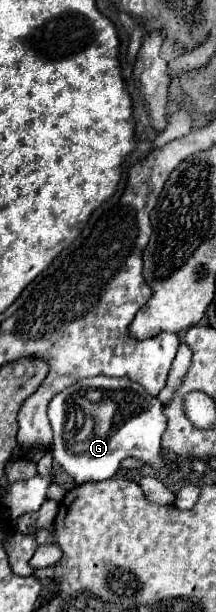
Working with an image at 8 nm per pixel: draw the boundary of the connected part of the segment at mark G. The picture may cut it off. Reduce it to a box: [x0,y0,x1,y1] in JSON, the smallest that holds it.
[47,378,169,484]

